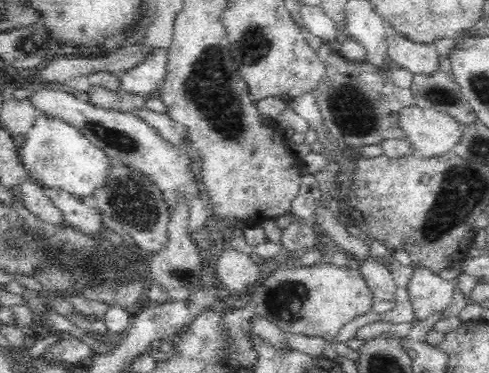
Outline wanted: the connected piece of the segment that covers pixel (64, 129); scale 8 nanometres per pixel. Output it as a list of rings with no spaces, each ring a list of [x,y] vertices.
[[[40,114],[25,136],[26,145],[18,154],[30,181],[39,187],[62,189],[80,197],[81,201],[91,202],[93,192],[106,186],[112,170],[112,159],[71,124],[59,118],[44,118]]]

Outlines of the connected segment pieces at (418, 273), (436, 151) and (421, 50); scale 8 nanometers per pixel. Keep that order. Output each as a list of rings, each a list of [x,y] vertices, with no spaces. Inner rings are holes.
[[[415,267],[407,290],[414,305],[414,318],[427,319],[434,312],[442,312],[454,298],[456,280],[445,280],[424,267]]]
[[[403,107],[398,124],[419,157],[442,156],[462,140],[462,123],[433,108]]]
[[[387,25],[387,55],[413,75],[432,74],[440,69],[439,52],[435,43],[419,43],[408,39],[404,33]]]

